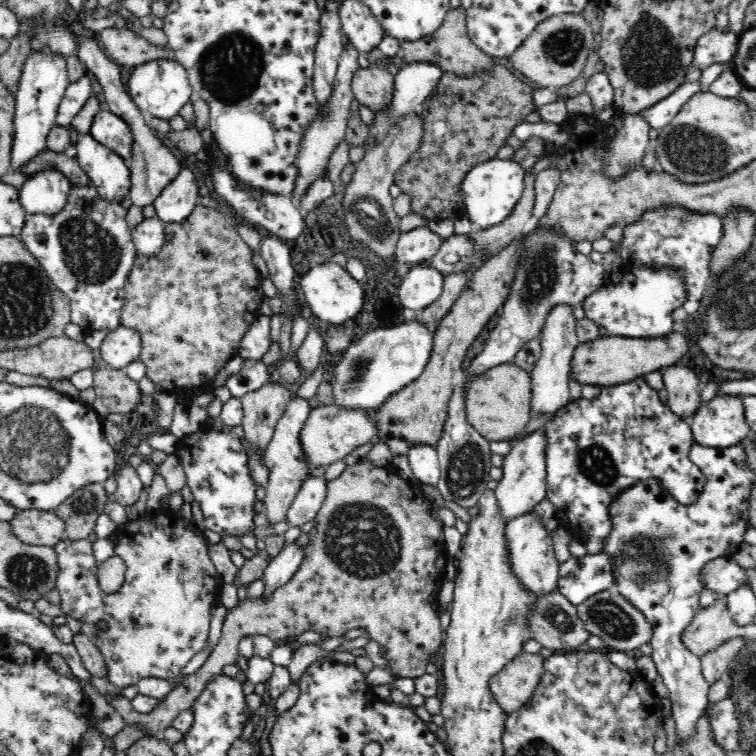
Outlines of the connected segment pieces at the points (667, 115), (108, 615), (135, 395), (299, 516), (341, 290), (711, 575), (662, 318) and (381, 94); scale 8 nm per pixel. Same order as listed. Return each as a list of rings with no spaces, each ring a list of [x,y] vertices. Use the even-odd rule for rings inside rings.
[[[700,80],[688,81],[682,84],[674,94],[670,94],[668,98],[664,98],[664,100],[656,102],[650,108],[642,110],[639,113],[640,119],[649,124],[650,128],[659,130],[674,120],[678,110],[680,110],[680,106],[686,102],[687,98],[690,98],[690,95],[704,90],[705,88],[702,87]]]
[[[159,511],[157,515],[137,521],[126,521],[113,532],[115,554],[127,566],[126,580],[118,592],[102,593],[97,579],[96,557],[89,539],[72,541],[66,538],[54,544],[57,569],[55,589],[60,595],[60,608],[66,617],[90,624],[95,633],[92,644],[102,654],[106,667],[103,676],[120,688],[137,685],[141,678],[170,678],[178,676],[196,653],[202,651],[209,640],[210,609],[216,606],[216,592],[224,583],[215,569],[208,552],[208,541],[193,523],[172,512]]]
[[[105,366],[93,371],[94,408],[103,418],[108,414],[129,414],[143,398],[139,382],[127,376],[125,369]]]
[[[308,477],[300,485],[285,514],[286,524],[290,528],[302,528],[312,522],[320,510],[326,492],[326,482],[322,477]]]
[[[325,261],[303,270],[300,277],[300,292],[304,294],[306,304],[312,314],[322,321],[340,324],[348,318],[352,318],[354,314],[358,314],[358,310],[362,308],[362,302],[364,302],[363,289],[360,289],[360,285],[350,277],[344,266],[333,261]]]
[[[734,555],[719,556],[704,564],[699,572],[699,579],[704,590],[727,596],[736,587],[747,581],[743,568],[738,565]]]
[[[623,264],[624,272],[617,284],[604,283],[581,304],[586,317],[604,327],[609,335],[632,339],[662,339],[678,330],[671,314],[677,306],[686,302],[685,290],[679,272],[636,268],[635,264]]]
[[[358,67],[352,73],[350,88],[359,104],[378,112],[391,99],[394,79],[395,75],[385,68]]]

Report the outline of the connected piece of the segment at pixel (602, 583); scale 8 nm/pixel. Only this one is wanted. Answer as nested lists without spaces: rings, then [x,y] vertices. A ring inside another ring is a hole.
[[[604,551],[570,557],[559,564],[557,577],[557,591],[576,606],[615,583],[614,557]]]

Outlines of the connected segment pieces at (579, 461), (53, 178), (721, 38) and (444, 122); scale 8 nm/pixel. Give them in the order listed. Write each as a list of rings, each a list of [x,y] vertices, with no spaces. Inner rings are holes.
[[[638,378],[624,384],[602,387],[594,399],[581,397],[559,408],[544,422],[541,432],[546,439],[544,463],[546,463],[545,499],[555,508],[555,516],[571,536],[583,539],[604,539],[612,532],[610,509],[616,496],[626,492],[636,483],[659,480],[659,485],[682,506],[696,504],[704,486],[701,474],[688,455],[695,443],[689,422],[680,420],[668,405],[662,403],[658,392]]]
[[[52,167],[27,175],[19,199],[27,213],[55,215],[64,208],[70,190],[68,176]]]
[[[714,28],[697,40],[692,64],[700,70],[713,62],[730,64],[738,48],[738,42],[739,37],[735,34],[724,33],[722,29]]]
[[[502,65],[494,66],[488,74],[476,74],[470,78],[456,76],[451,72],[442,73],[435,82],[432,94],[418,111],[423,126],[421,142],[394,175],[394,184],[410,199],[411,212],[437,222],[461,214],[465,206],[461,184],[467,172],[476,163],[496,157],[498,151],[507,144],[508,138],[514,134],[514,128],[526,123],[526,117],[535,111],[534,89]]]

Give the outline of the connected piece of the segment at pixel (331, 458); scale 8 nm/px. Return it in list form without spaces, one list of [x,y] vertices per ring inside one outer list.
[[[321,405],[310,409],[302,428],[299,430],[298,436],[300,446],[302,446],[302,455],[304,455],[304,463],[307,470],[326,469],[331,464],[343,460],[348,454],[362,444],[366,444],[370,438],[377,434],[375,424],[369,421],[369,415],[359,410],[344,410],[335,405]]]

